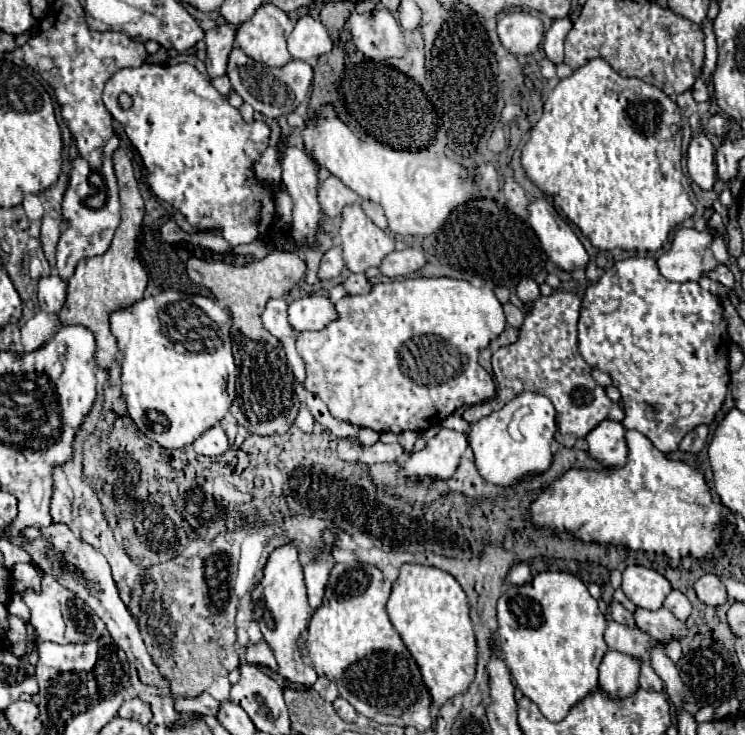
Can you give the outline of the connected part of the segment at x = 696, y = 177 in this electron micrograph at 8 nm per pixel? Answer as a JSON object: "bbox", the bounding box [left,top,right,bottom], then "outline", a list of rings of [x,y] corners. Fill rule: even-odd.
{"bbox":[687,133,716,189],"outline":[[[698,133],[687,150],[687,172],[690,179],[702,187],[712,189],[716,183],[716,163],[714,147],[704,133]]]}

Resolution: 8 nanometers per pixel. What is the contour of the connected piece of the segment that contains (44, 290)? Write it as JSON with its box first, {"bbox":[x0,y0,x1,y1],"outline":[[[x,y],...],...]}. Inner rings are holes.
{"bbox":[38,275,66,313],"outline":[[[58,275],[38,281],[38,303],[44,313],[58,313],[66,301],[66,283]]]}

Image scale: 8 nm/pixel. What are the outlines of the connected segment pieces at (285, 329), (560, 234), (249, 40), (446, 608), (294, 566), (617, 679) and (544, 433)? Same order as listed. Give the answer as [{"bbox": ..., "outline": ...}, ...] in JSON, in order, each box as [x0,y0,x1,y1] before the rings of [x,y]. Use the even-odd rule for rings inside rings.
[{"bbox":[262,299,306,385],"outline":[[[270,299],[266,303],[266,309],[262,313],[262,323],[264,327],[280,339],[284,351],[286,351],[286,357],[288,357],[288,363],[290,363],[290,369],[296,377],[296,381],[302,385],[304,379],[306,379],[306,371],[304,371],[304,361],[302,357],[298,355],[296,351],[296,333],[292,329],[292,325],[288,323],[288,303],[284,299]]]},{"bbox":[528,197,588,271],"outline":[[[540,197],[528,205],[528,223],[534,229],[546,255],[564,271],[586,267],[588,253],[570,225],[558,215],[554,205]]]},{"bbox":[236,3,294,67],"outline":[[[266,3],[248,21],[238,25],[236,43],[254,61],[270,67],[282,67],[292,59],[286,49],[286,39],[292,29],[294,23],[282,9]]]},{"bbox":[388,563,476,707],"outline":[[[404,563],[392,585],[388,615],[418,663],[434,707],[468,691],[476,671],[476,639],[468,615],[466,593],[450,573],[430,565]]]},{"bbox":[252,541,318,687],"outline":[[[294,541],[280,545],[270,553],[268,563],[264,567],[264,577],[252,591],[252,603],[254,603],[254,621],[260,625],[264,639],[276,653],[276,661],[280,665],[280,675],[292,683],[312,687],[316,683],[318,675],[300,657],[300,651],[298,651],[298,639],[312,617],[312,609],[308,607],[306,587],[304,587],[304,579],[302,579],[302,565],[298,561],[298,547]]]},{"bbox":[600,651,640,697],"outline":[[[608,651],[600,663],[600,689],[612,697],[628,697],[638,689],[640,677],[638,657],[626,657],[626,653]]]},{"bbox":[468,391,556,487],"outline":[[[526,391],[508,401],[502,409],[474,423],[468,435],[468,443],[474,451],[480,475],[498,487],[512,487],[532,475],[542,475],[550,469],[552,465],[550,443],[554,441],[554,431],[556,431],[556,409],[552,401],[544,395]],[[520,407],[522,407],[522,429],[520,437],[514,437],[510,433],[510,423]]]}]

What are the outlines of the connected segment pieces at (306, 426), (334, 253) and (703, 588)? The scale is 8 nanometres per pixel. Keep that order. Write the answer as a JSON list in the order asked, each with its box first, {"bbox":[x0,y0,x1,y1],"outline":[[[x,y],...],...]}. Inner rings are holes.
[{"bbox":[294,409,314,433],"outline":[[[300,409],[294,425],[298,429],[302,429],[304,433],[312,433],[312,425],[314,425],[314,417],[310,417],[310,411],[308,409]]]},{"bbox":[318,247,344,281],"outline":[[[332,247],[332,249],[328,249],[328,251],[322,255],[318,277],[320,277],[322,281],[334,279],[334,277],[338,277],[338,275],[340,275],[340,271],[342,271],[342,269],[344,269],[342,249],[340,249],[340,247]]]},{"bbox":[694,573,726,607],"outline":[[[714,573],[702,575],[694,583],[694,591],[696,591],[698,599],[708,607],[718,607],[718,605],[726,603],[726,587],[720,583],[720,579]]]}]

